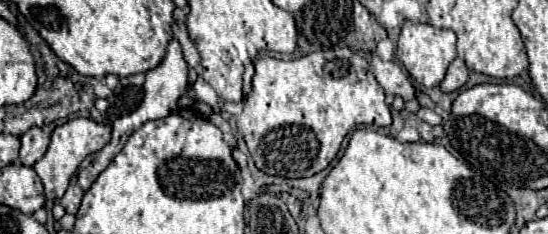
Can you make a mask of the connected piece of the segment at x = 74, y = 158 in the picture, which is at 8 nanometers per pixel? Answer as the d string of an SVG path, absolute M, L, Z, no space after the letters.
M74 117L74 119L66 121L64 125L58 125L58 127L52 131L52 141L50 141L48 151L46 151L44 157L34 165L38 177L42 179L46 197L52 199L52 201L58 201L58 199L64 195L64 191L68 189L70 177L76 173L78 165L80 165L88 155L100 151L108 141L110 141L110 127L104 125L104 123L96 123L96 121L92 121L92 119Z

